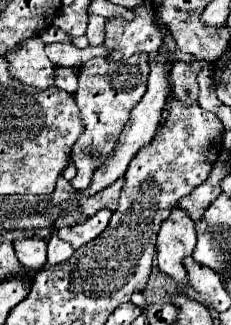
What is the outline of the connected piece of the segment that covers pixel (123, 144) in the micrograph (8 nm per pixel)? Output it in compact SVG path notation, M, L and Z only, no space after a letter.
M150 55L148 63L150 63L148 89L146 89L142 101L140 101L140 103L132 109L132 113L130 113L130 119L128 119L128 123L126 123L126 127L124 127L124 131L122 131L122 135L120 135L120 143L116 145L116 155L112 155L112 159L108 159L108 163L104 163L104 167L100 167L100 171L96 171L96 175L92 177L90 187L82 191L82 193L86 193L86 195L94 195L94 193L102 191L104 187L108 187L110 183L114 183L116 179L120 179L120 177L124 175L124 171L126 171L132 155L136 155L136 151L138 151L140 147L144 147L146 143L150 143L152 137L154 137L154 133L156 133L156 129L158 129L158 123L160 123L160 117L162 117L162 109L164 109L164 105L166 105L166 97L170 95L170 85L168 85L168 73L170 73L170 71L168 71L166 63L156 61L154 55Z

